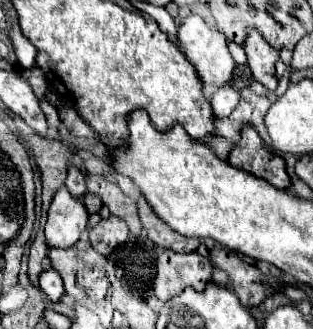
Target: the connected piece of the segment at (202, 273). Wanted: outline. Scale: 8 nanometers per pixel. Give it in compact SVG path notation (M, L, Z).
M158 249L156 257L156 277L152 291L160 301L168 301L186 287L204 291L210 281L212 263L198 251L178 253L172 249Z

